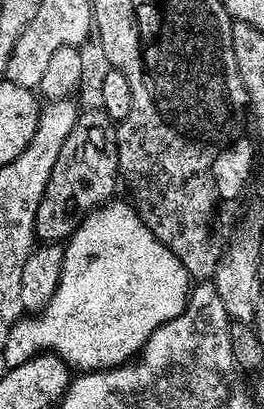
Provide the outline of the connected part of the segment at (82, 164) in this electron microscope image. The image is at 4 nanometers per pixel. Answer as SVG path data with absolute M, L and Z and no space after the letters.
M101 109L83 110L79 114L76 125L72 125L72 133L68 133L60 149L60 157L56 157L56 166L52 169L52 177L48 177L48 185L44 185L44 197L40 197L40 205L36 209L35 236L42 243L62 243L69 240L86 216L115 198L114 186L119 186L119 183L118 133L115 120L106 116L105 111Z

